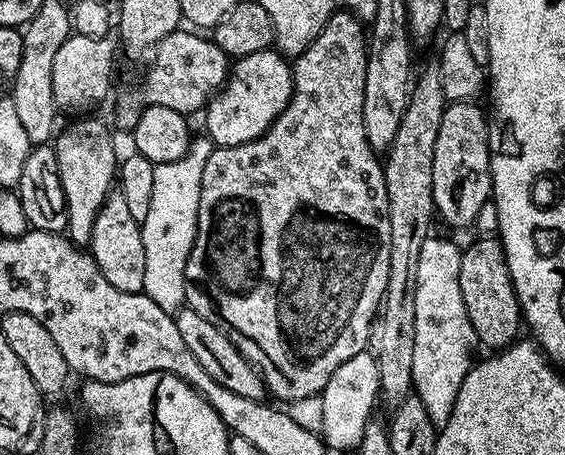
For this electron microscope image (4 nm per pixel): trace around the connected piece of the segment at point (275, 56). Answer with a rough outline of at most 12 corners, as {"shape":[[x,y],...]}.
{"shape":[[278,50],[234,60],[205,104],[215,147],[261,137],[289,105]]}

